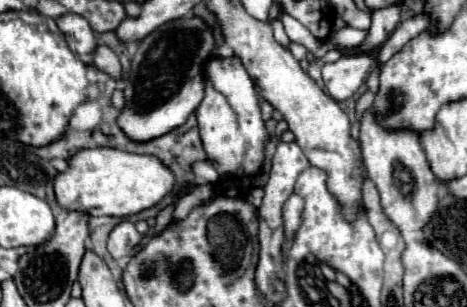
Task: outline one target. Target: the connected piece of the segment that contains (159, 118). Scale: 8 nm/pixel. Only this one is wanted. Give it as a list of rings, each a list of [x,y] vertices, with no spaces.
[[[196,16],[172,20],[172,22],[164,24],[162,28],[154,30],[150,36],[146,36],[146,40],[142,40],[138,44],[138,52],[132,60],[130,80],[124,90],[126,106],[120,110],[120,116],[116,120],[120,130],[132,142],[150,142],[154,138],[160,138],[160,136],[180,128],[204,98],[204,64],[208,62],[208,58],[212,54],[214,54],[212,30]]]

